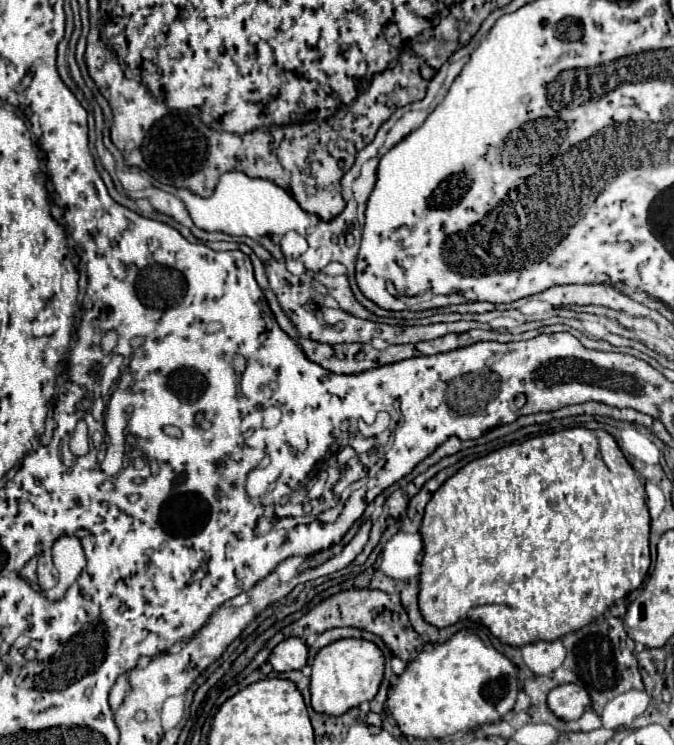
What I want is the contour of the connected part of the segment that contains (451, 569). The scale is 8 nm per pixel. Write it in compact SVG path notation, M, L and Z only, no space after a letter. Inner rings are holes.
M567 428L561 432L537 436L525 440L523 444L507 446L487 456L475 458L473 462L465 464L457 474L447 478L443 486L433 494L429 504L425 506L425 516L421 524L421 538L423 538L423 560L421 560L421 574L419 574L419 610L435 628L447 628L457 620L469 618L481 622L491 630L493 636L501 640L501 644L509 646L525 646L539 640L559 640L571 632L593 622L601 616L615 600L625 598L629 592L637 590L649 570L649 510L645 504L645 488L643 478L631 468L631 464L621 454L615 438L605 430L589 430L589 428Z

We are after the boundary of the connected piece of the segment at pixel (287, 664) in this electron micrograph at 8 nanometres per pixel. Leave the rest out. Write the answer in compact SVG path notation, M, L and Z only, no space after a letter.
M287 638L285 642L277 644L269 656L269 664L275 672L287 670L301 670L307 662L307 646L301 638Z

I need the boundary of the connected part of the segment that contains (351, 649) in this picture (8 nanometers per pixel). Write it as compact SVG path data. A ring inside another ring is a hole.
M337 640L321 648L313 660L311 672L311 706L319 714L343 716L347 710L357 708L361 702L375 698L383 680L385 658L373 642L365 640Z

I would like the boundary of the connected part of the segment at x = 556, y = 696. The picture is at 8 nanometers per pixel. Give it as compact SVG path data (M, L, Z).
M565 684L549 692L547 706L557 718L569 722L581 718L581 714L591 706L591 702L589 702L589 694L585 694L585 688Z

